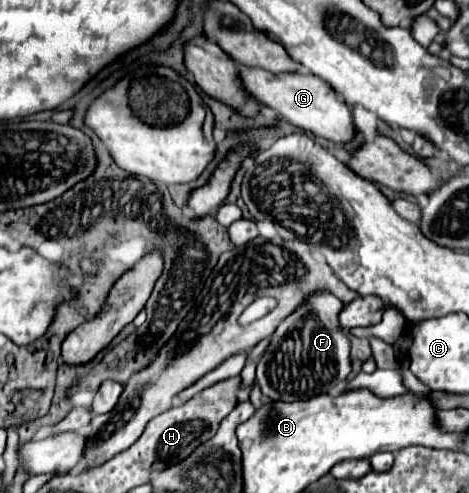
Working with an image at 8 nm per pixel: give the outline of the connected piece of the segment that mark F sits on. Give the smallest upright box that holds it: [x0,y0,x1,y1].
[256,292,352,402]

